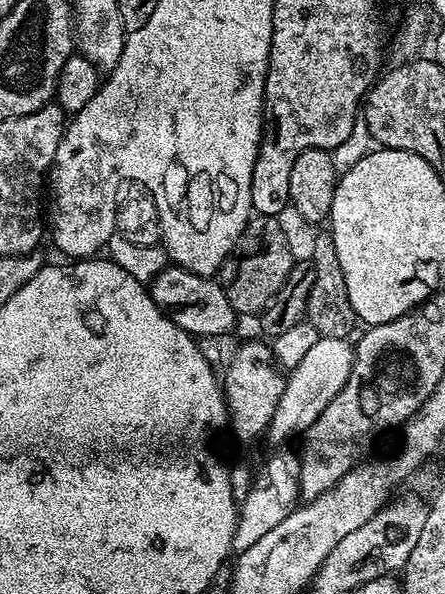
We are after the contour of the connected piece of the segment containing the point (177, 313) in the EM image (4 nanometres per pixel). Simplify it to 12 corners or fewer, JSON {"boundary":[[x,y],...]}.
{"boundary":[[166,266],[151,300],[198,339],[222,336],[239,315],[220,281]]}

